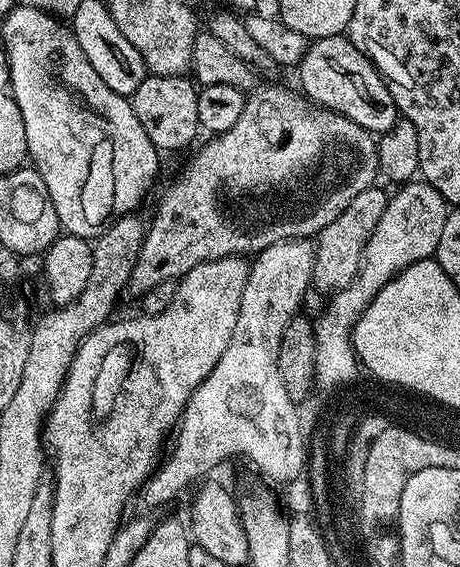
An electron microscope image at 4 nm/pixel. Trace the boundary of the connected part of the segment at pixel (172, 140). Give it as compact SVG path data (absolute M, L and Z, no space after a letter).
M149 74L139 88L135 88L131 95L133 111L135 116L139 116L139 124L143 124L143 132L147 132L147 140L151 140L158 151L181 150L184 146L192 147L198 141L197 91L198 87L188 77L176 74Z

